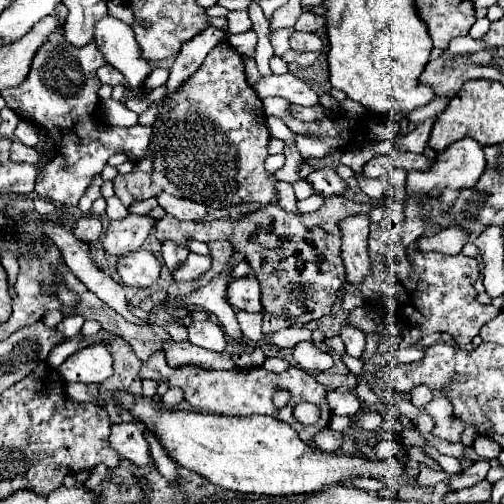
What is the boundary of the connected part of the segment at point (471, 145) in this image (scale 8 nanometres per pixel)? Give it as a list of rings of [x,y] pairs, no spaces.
[[[462,138],[440,154],[440,158],[434,162],[430,172],[408,172],[406,192],[412,196],[424,196],[430,188],[446,188],[446,190],[472,188],[474,184],[478,184],[484,170],[486,170],[486,158],[484,158],[482,146],[478,146],[476,140]]]

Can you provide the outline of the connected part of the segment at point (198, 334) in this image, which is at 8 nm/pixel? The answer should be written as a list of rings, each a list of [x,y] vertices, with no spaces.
[[[210,320],[192,322],[192,326],[188,328],[188,334],[190,334],[190,342],[200,348],[208,348],[212,352],[222,352],[226,348],[224,330]]]

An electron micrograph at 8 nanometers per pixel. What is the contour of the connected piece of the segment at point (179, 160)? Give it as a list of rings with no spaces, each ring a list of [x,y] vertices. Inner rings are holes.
[[[224,36],[206,56],[202,68],[190,76],[182,88],[168,94],[158,106],[158,118],[152,124],[150,156],[138,160],[130,174],[118,174],[114,178],[114,192],[124,206],[136,200],[146,200],[162,192],[172,192],[174,196],[188,198],[212,208],[232,208],[244,202],[270,204],[276,192],[276,178],[264,170],[264,160],[268,158],[270,132],[266,128],[266,114],[262,102],[246,82],[242,54]]]

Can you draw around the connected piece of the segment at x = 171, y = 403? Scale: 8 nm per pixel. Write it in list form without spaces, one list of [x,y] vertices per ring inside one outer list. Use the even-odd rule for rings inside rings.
[[[170,388],[164,396],[162,396],[162,404],[168,408],[176,408],[180,402],[184,400],[184,392],[180,388]]]

